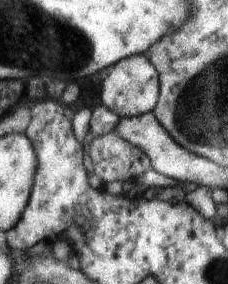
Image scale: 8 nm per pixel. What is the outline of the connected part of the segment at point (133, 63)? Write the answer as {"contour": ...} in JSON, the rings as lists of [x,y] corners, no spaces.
{"contour":[[[142,55],[128,56],[114,64],[114,68],[102,82],[100,98],[105,108],[114,112],[119,118],[138,117],[146,112],[153,112],[160,99],[160,74],[149,58]]]}

